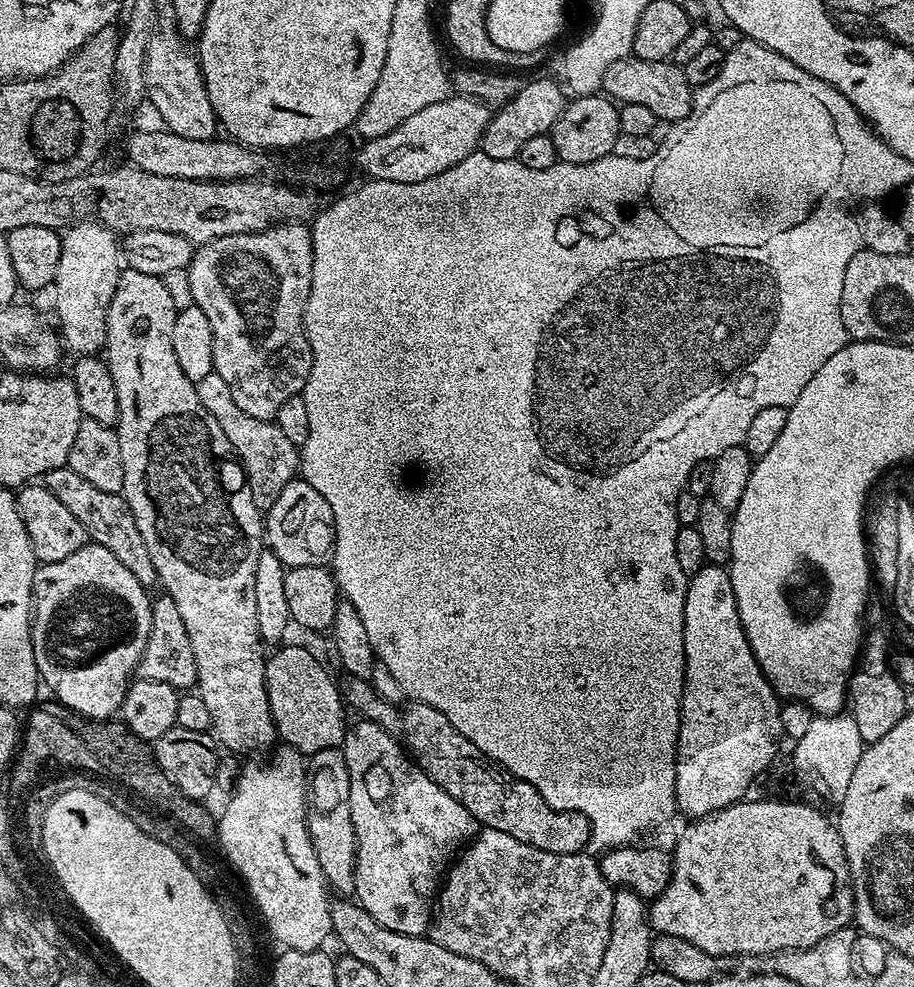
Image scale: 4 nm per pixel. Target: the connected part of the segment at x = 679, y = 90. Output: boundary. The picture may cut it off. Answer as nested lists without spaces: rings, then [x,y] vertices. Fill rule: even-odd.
[[[633,56],[616,60],[608,66],[601,89],[609,99],[617,103],[649,106],[659,121],[666,120],[668,124],[688,116],[694,95],[683,67],[668,60],[644,60]]]

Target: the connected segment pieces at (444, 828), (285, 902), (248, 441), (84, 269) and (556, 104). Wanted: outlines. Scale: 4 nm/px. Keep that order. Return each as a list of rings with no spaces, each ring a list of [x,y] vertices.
[[[360,718],[357,721],[357,724],[349,723],[347,725],[342,745],[346,758],[346,770],[350,770],[350,822],[354,822],[354,834],[356,835],[356,890],[354,896],[360,907],[368,911],[370,918],[374,918],[374,922],[378,922],[386,930],[394,930],[398,934],[407,936],[423,936],[433,923],[434,905],[437,903],[442,881],[453,863],[454,857],[476,835],[478,825],[474,814],[470,814],[470,810],[466,810],[466,806],[462,806],[462,802],[450,798],[450,794],[446,794],[446,790],[442,790],[442,786],[438,786],[438,782],[431,780],[418,767],[416,761],[402,747],[401,741],[394,739],[389,732],[382,730],[382,726],[378,726],[372,720]]]
[[[287,746],[272,756],[269,764],[248,764],[239,769],[239,775],[232,788],[228,805],[224,813],[219,813],[218,821],[223,825],[224,844],[232,860],[243,869],[248,878],[256,899],[263,904],[267,913],[271,930],[267,935],[284,944],[285,949],[293,948],[303,952],[314,952],[325,947],[328,936],[333,935],[332,905],[330,889],[322,874],[322,866],[318,866],[318,854],[314,854],[312,839],[308,833],[308,809],[306,807],[306,764],[301,753]]]
[[[216,371],[206,374],[206,378],[195,381],[198,402],[214,414],[214,422],[222,426],[222,434],[230,438],[230,446],[236,451],[236,457],[244,465],[244,473],[248,475],[248,485],[252,491],[252,501],[261,510],[267,510],[282,494],[282,486],[286,486],[291,480],[297,479],[300,471],[302,459],[301,449],[282,430],[275,422],[263,420],[262,418],[250,418],[246,410],[234,402],[234,394],[230,394],[230,386]]]
[[[91,218],[63,229],[60,237],[62,254],[58,258],[58,274],[54,281],[56,288],[56,316],[60,319],[58,332],[63,343],[68,344],[80,356],[91,356],[99,353],[107,345],[106,318],[114,298],[114,290],[120,281],[122,271],[122,248],[118,243],[117,233]]]
[[[532,80],[523,85],[520,93],[499,109],[500,112],[489,119],[484,137],[480,139],[479,151],[495,160],[515,160],[522,146],[530,138],[547,136],[558,122],[566,103],[566,92],[552,80]]]

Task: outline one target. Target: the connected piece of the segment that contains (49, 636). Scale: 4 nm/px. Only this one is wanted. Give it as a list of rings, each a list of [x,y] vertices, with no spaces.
[[[86,542],[78,550],[74,550],[74,554],[70,554],[70,558],[62,558],[58,562],[50,562],[49,564],[40,564],[34,574],[34,582],[32,583],[32,649],[34,650],[34,662],[39,679],[53,692],[55,699],[63,704],[66,708],[73,708],[79,716],[89,716],[92,720],[106,720],[115,717],[119,713],[121,704],[124,703],[124,695],[128,692],[128,685],[133,679],[136,667],[140,665],[142,654],[146,650],[146,638],[150,638],[150,618],[152,617],[152,600],[150,599],[149,589],[142,586],[142,582],[138,582],[138,578],[134,578],[134,574],[130,574],[130,570],[126,570],[126,566],[122,566],[122,562],[118,562],[118,558],[114,558],[114,554],[110,554],[110,550],[106,550],[106,546],[95,542]]]

